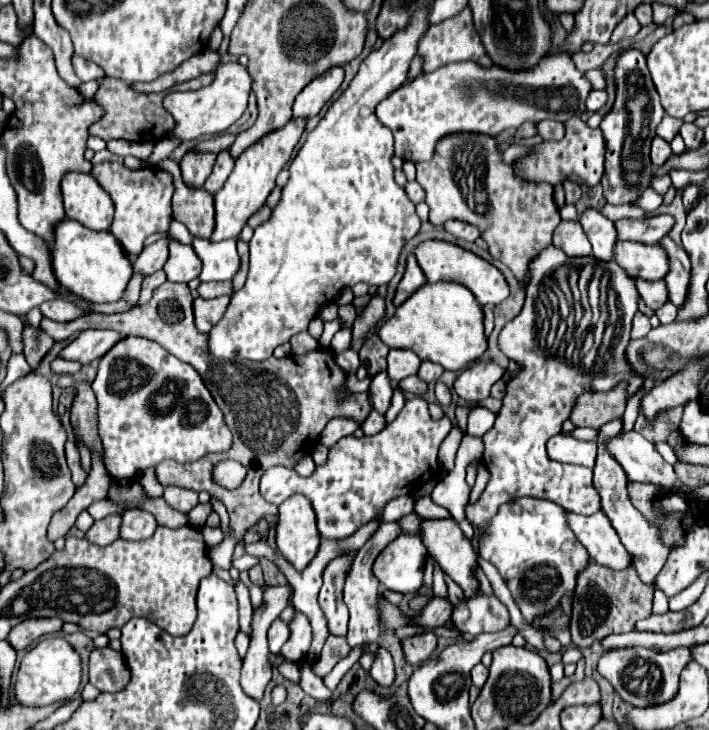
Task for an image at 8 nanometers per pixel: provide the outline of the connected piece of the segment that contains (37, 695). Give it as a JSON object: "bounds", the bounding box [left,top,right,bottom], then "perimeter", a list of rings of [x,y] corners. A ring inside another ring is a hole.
{"bounds":[14,637,80,707],"perimeter":[[[46,637],[36,647],[32,647],[18,669],[14,695],[20,705],[26,707],[44,707],[60,701],[70,701],[80,685],[80,655],[68,645],[62,637]]]}

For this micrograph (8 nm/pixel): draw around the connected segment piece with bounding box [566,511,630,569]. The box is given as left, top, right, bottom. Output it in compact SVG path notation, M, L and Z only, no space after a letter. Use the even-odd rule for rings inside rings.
M566 511L566 521L576 539L588 549L592 561L612 569L624 569L630 565L628 551L620 543L614 527L608 523L602 511L590 517Z

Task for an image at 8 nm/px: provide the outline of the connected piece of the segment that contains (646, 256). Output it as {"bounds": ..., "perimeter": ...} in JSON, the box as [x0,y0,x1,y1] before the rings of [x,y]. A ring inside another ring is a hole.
{"bounds":[614,239,668,281],"perimeter":[[[618,239],[614,247],[614,261],[630,275],[646,281],[664,279],[668,273],[668,259],[658,245],[642,245],[636,241]]]}

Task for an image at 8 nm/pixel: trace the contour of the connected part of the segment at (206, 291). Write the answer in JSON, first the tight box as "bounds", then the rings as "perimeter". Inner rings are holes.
{"bounds":[198,281,232,297],"perimeter":[[[210,281],[210,283],[200,283],[198,293],[200,293],[200,297],[230,295],[230,293],[232,293],[232,283],[230,283],[230,281]]]}

